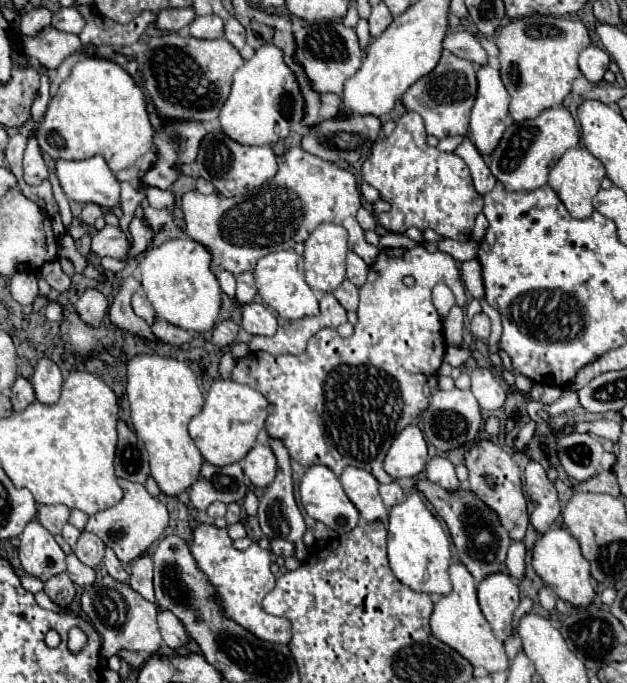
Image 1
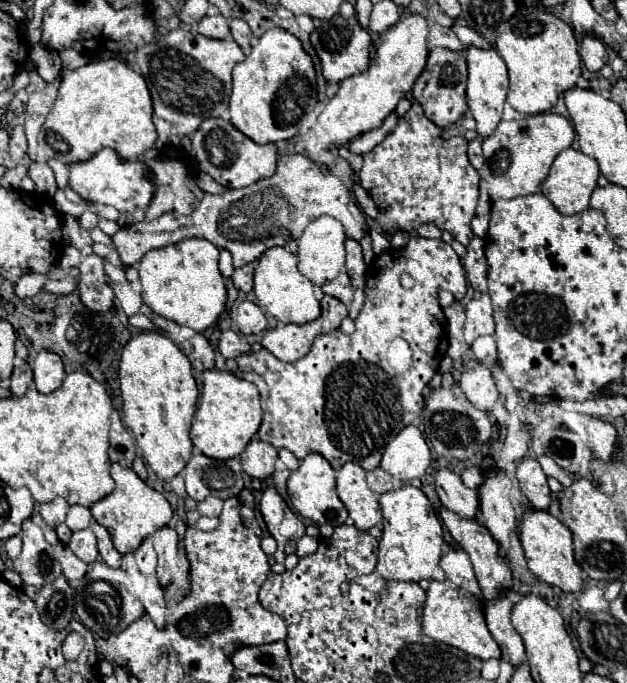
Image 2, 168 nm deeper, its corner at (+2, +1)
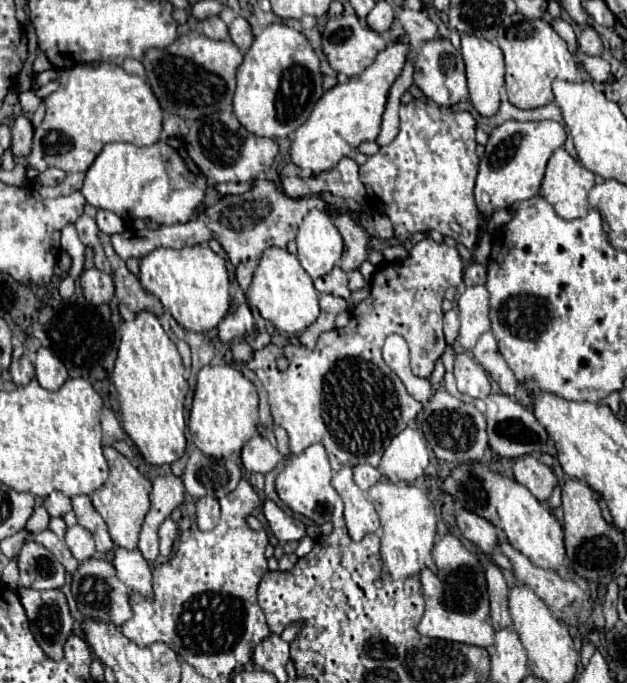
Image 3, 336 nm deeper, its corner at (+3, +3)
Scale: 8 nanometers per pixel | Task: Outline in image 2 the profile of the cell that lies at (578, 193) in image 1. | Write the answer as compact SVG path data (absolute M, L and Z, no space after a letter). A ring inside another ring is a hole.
M568 147L566 151L562 151L556 157L548 177L542 183L542 193L556 205L556 209L560 213L564 213L564 215L580 213L588 207L590 195L598 187L598 175L600 175L600 167L598 167L598 161L594 157L588 157L582 151Z

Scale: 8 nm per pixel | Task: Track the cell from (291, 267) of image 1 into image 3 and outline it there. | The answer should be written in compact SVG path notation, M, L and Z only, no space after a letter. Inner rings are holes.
M269 247L263 253L247 291L247 301L265 321L271 321L281 335L299 335L319 317L319 291L313 287L309 273L295 255L279 247Z

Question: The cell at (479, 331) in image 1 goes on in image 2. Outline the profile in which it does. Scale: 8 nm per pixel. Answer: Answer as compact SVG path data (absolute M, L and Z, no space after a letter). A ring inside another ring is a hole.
M482 295L480 299L472 299L466 307L466 327L464 327L464 339L472 343L478 335L492 335L494 333L494 321L492 321L492 305L490 297Z

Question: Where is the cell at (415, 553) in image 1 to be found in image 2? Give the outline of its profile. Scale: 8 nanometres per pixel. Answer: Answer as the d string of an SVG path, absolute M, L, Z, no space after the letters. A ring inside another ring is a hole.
M404 485L402 489L384 493L380 497L382 513L384 513L384 529L380 537L380 551L378 551L378 567L376 573L366 575L362 579L364 587L372 583L382 583L386 579L392 581L442 581L446 579L440 559L442 559L442 545L444 545L444 527L434 513L428 497L414 485Z

